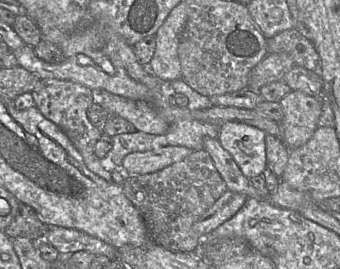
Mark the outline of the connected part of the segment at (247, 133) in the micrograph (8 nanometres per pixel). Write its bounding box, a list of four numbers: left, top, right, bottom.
[218,122,267,179]

